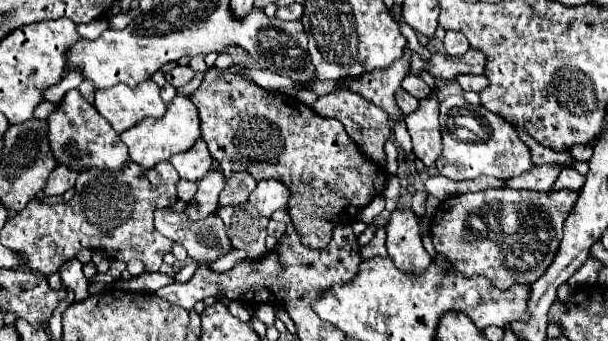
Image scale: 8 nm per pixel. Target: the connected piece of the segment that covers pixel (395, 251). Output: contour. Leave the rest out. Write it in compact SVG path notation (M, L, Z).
M395 209L387 223L387 253L395 267L409 273L421 275L433 263L431 255L425 251L419 235L417 217L411 209Z

